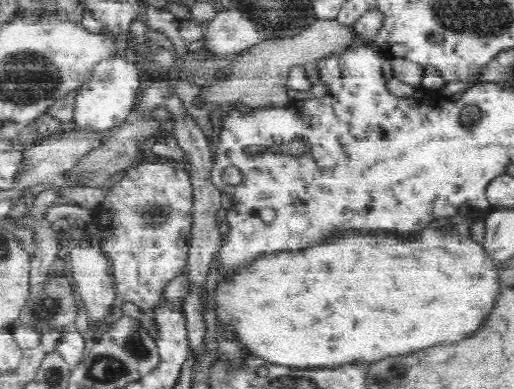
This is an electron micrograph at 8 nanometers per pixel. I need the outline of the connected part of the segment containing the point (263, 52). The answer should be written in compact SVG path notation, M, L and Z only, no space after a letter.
M316 19L306 29L299 31L296 35L284 35L278 39L266 39L251 46L250 49L244 50L242 57L238 58L237 64L227 69L227 78L222 81L217 81L215 84L206 86L202 89L204 98L207 103L212 103L211 108L230 108L235 104L244 103L256 110L263 110L269 107L289 107L291 98L286 94L286 83L290 69L293 66L304 66L308 62L317 62L318 58L322 58L326 54L332 54L333 51L338 51L341 47L349 45L349 28L340 25L336 19Z

